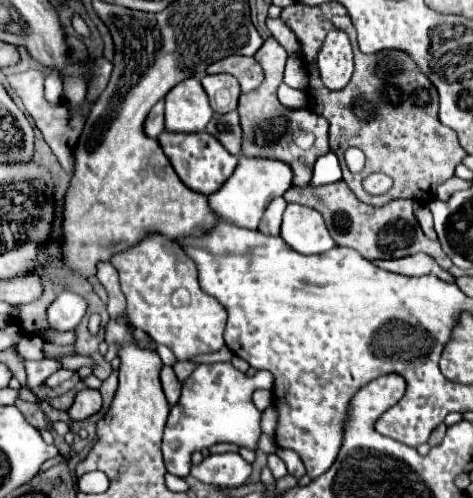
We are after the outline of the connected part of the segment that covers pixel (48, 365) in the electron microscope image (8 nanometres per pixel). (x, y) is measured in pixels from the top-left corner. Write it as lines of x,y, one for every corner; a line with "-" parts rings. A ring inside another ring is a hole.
25,359
25,370
27,374
27,385
30,389
43,385
45,379
52,375
55,371
61,369
56,359
39,359
39,361
31,361
-
37,377
37,379
35,379

